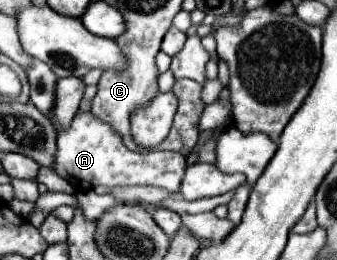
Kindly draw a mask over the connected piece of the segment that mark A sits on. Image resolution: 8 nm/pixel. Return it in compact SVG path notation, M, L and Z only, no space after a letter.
M77 111L71 125L57 135L57 167L55 171L69 179L77 189L89 191L95 187L131 187L131 185L153 185L163 187L171 193L179 191L185 175L185 157L177 151L163 151L143 155L125 147L121 135L97 119L91 111Z

